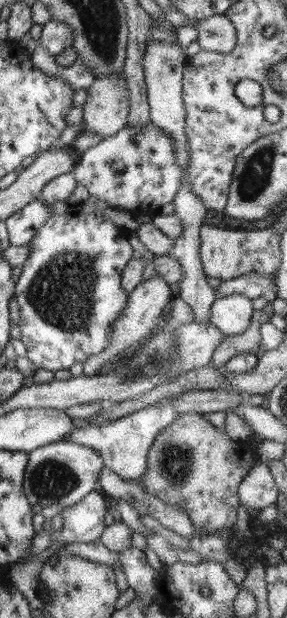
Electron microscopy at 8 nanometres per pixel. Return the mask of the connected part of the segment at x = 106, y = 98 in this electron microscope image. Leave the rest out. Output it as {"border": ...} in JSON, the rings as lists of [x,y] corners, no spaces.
{"border":[[[123,77],[95,78],[83,104],[83,131],[110,138],[126,127],[129,110],[129,92]]]}

